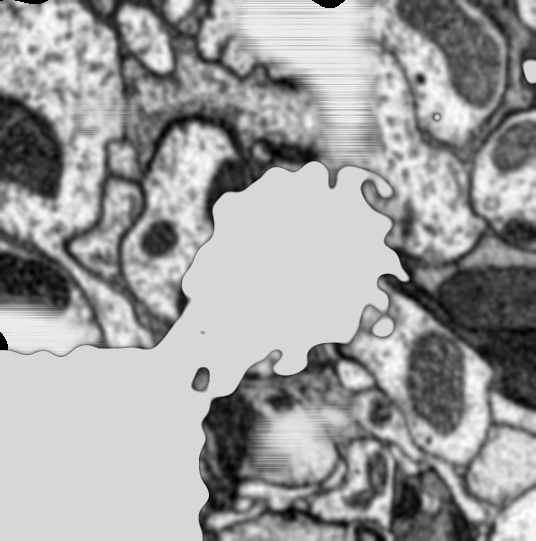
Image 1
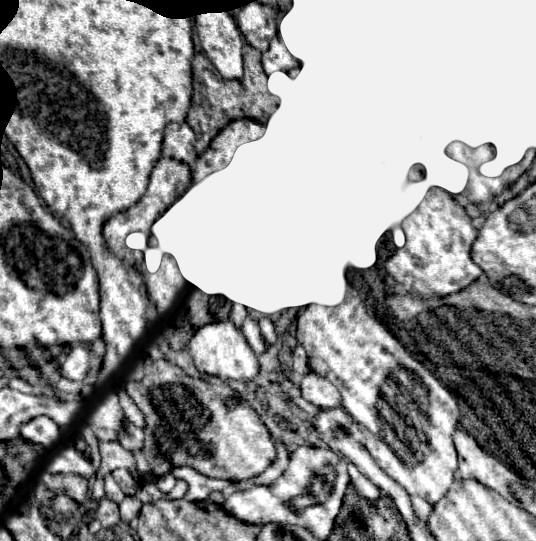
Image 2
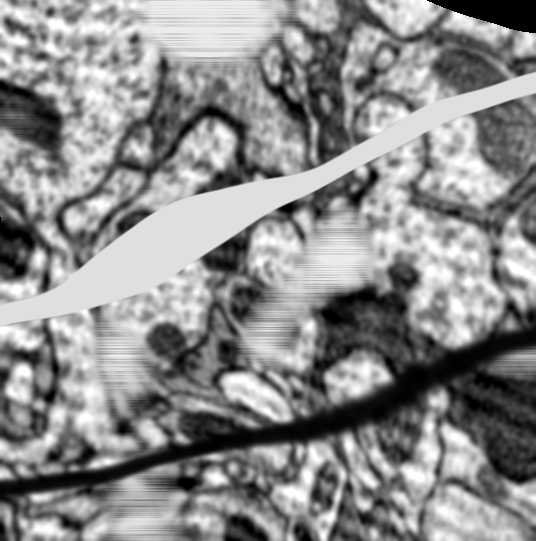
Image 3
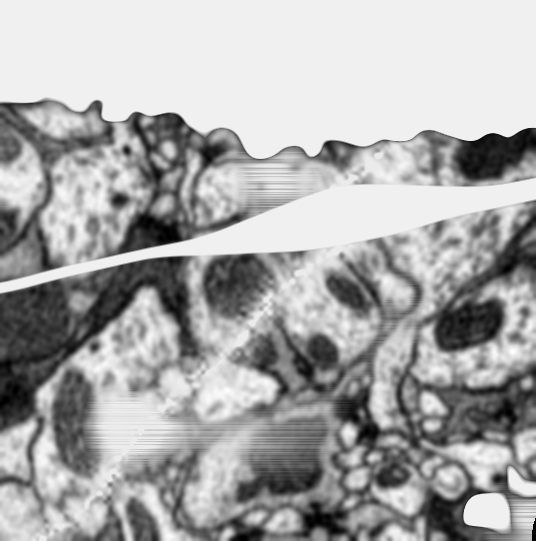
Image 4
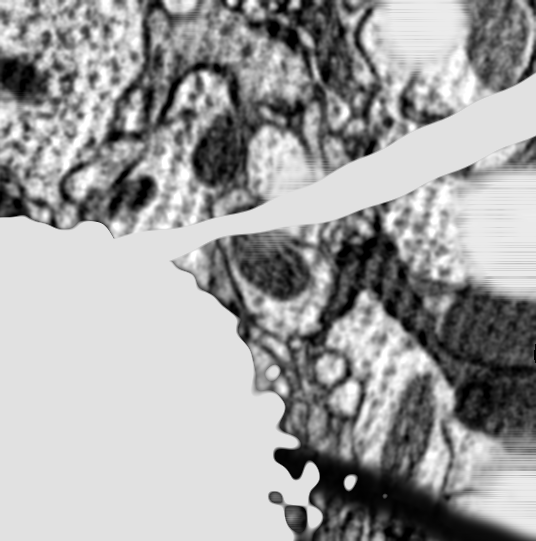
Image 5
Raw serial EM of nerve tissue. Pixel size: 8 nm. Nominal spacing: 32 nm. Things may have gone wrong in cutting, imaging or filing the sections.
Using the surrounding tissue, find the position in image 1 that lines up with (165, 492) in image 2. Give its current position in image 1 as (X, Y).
(242, 514)

